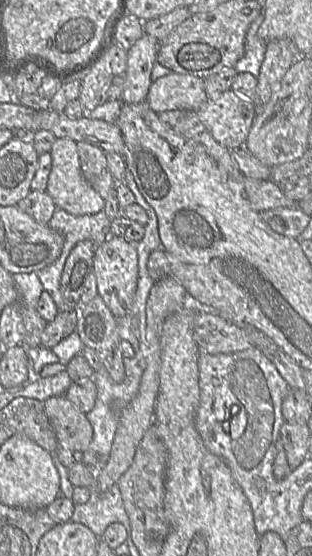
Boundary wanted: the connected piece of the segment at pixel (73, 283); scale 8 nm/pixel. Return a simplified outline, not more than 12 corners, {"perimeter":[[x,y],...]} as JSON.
{"perimeter":[[80,241],[66,259],[60,284],[69,307],[79,308],[95,274],[95,247]]}

